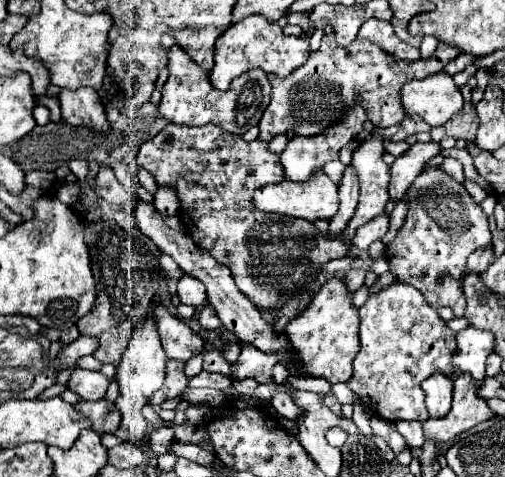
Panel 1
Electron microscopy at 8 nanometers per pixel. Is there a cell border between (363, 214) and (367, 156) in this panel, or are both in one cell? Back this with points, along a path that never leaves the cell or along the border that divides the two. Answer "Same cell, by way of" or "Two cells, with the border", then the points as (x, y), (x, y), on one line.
Same cell, by way of (365, 185)

